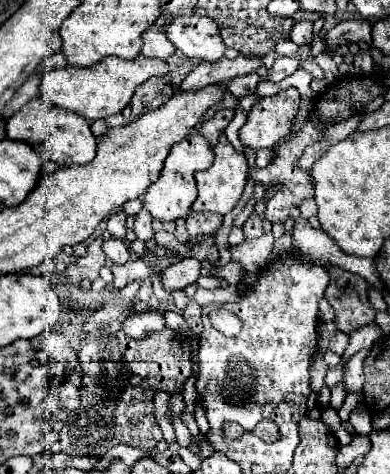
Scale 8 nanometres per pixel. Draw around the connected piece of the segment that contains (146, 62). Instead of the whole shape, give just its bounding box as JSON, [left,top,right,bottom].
[42,56,168,120]

